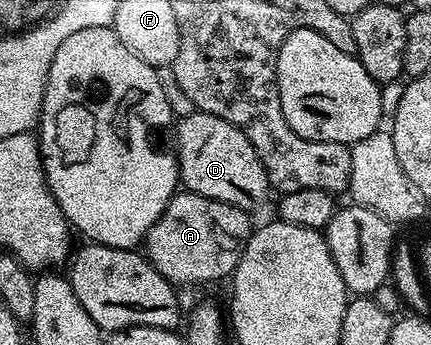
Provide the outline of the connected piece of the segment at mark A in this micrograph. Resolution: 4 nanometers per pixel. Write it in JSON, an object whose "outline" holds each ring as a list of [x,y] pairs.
{"outline":[[[186,191],[176,192],[165,211],[153,223],[145,238],[145,256],[151,266],[176,287],[182,285],[207,285],[210,281],[230,278],[234,274],[237,263],[243,254],[243,248],[249,243],[253,232],[253,224],[248,210],[238,209],[229,203],[221,203],[217,199],[202,197]]]}

